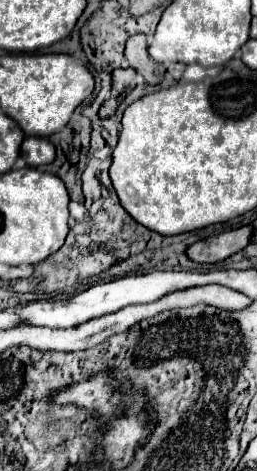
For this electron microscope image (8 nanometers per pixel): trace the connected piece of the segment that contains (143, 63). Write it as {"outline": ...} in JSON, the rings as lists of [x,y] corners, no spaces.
{"outline":[[[134,35],[126,41],[124,57],[128,59],[130,67],[134,67],[138,73],[146,77],[150,85],[158,85],[158,77],[154,75],[154,63],[150,61],[148,49],[146,49],[146,35]]]}

